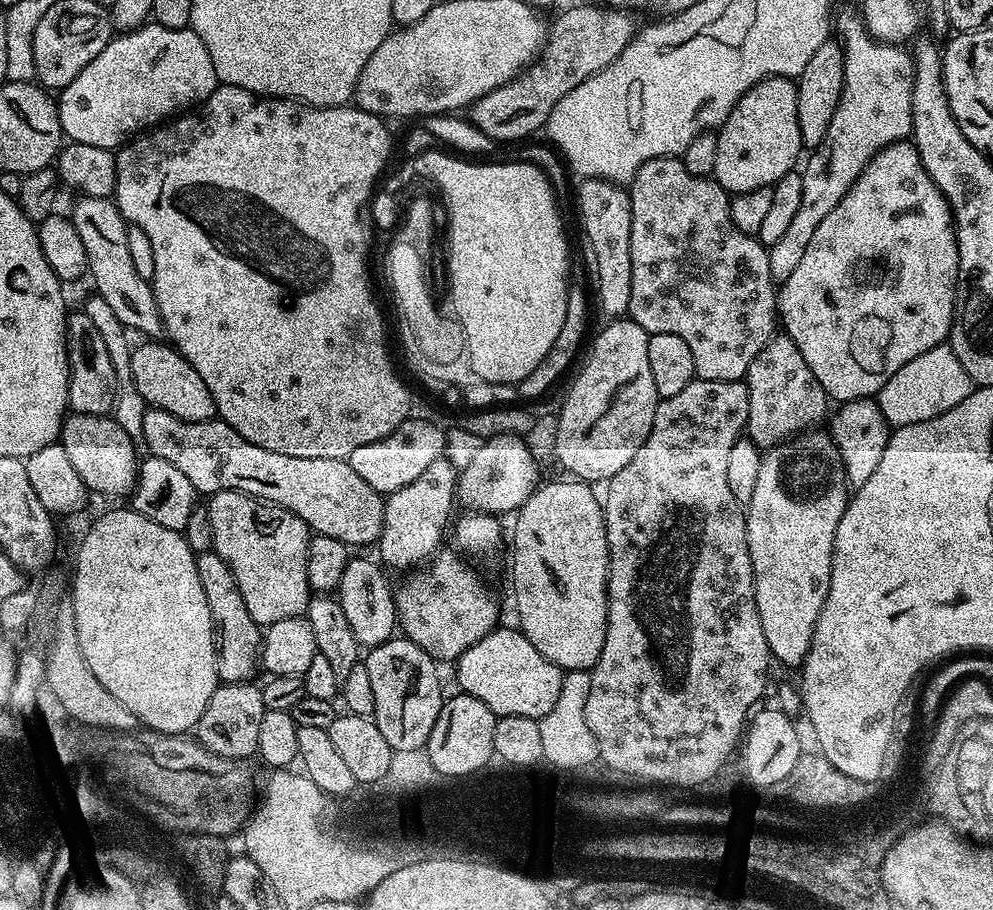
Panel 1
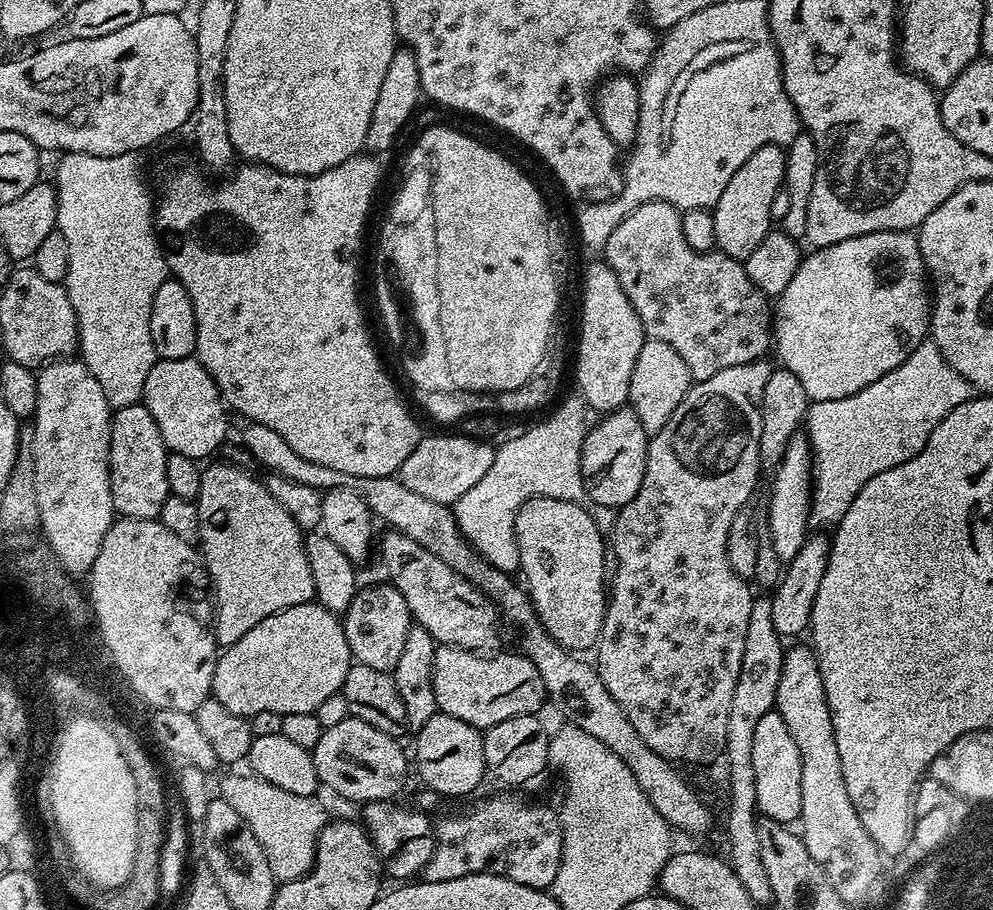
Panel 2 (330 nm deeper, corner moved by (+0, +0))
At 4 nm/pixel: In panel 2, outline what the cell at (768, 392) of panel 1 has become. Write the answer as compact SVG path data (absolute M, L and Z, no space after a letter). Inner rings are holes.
M795 434L788 440L785 453L774 468L772 493L768 496L766 510L767 524L770 528L774 551L782 562L787 562L802 550L810 535L808 519L812 513L812 486L814 483L814 465L812 463L812 445L807 435Z

